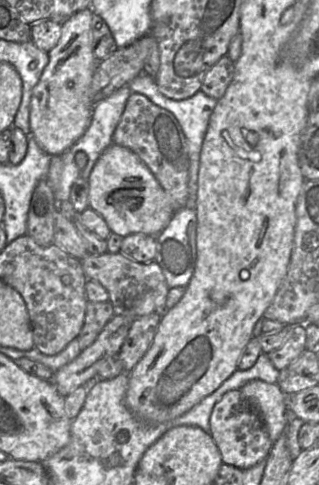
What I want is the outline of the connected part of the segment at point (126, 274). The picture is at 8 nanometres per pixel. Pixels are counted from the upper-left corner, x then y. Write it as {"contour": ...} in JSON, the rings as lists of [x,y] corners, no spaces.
{"contour":[[[106,252],[101,255],[88,254],[81,259],[81,265],[88,279],[99,282],[109,294],[109,301],[116,311],[141,317],[151,313],[163,314],[169,287],[162,268],[156,260],[140,263],[125,256],[122,252]]]}

